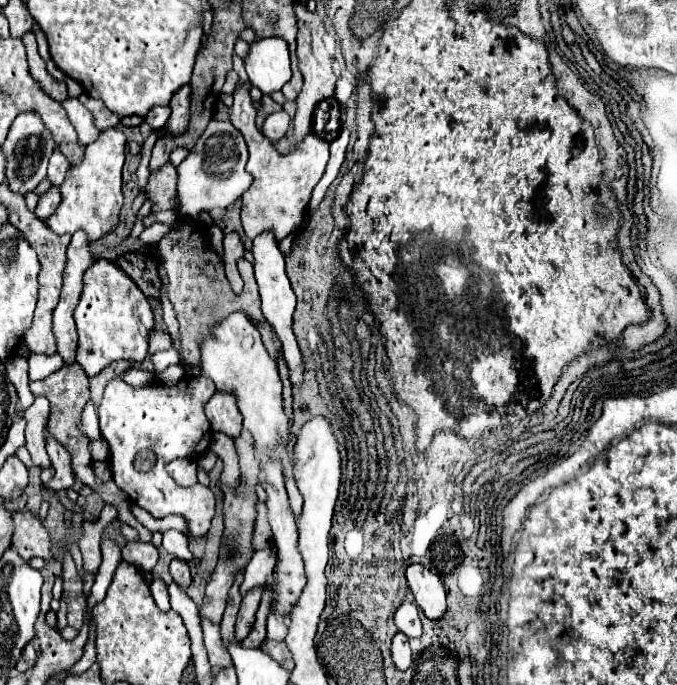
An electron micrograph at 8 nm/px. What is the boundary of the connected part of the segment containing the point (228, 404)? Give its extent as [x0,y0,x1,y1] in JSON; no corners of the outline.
[205,391,241,437]

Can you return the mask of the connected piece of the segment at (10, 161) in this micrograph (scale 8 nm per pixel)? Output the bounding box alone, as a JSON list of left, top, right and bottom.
[1,113,57,195]

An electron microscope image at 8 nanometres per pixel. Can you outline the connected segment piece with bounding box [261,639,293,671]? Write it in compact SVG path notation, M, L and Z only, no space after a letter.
M265 641L263 645L261 645L261 649L265 651L265 653L269 653L275 661L279 661L285 669L293 669L293 657L291 657L291 653L289 653L289 649L285 647L285 643L273 643L273 641Z

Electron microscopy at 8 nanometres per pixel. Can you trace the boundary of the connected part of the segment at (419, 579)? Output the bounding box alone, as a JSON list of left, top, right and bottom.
[405,565,447,621]

